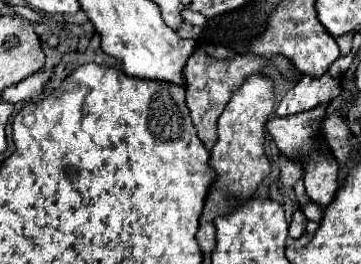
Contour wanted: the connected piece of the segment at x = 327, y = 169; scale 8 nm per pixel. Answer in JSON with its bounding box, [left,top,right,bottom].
[268,103,338,207]

